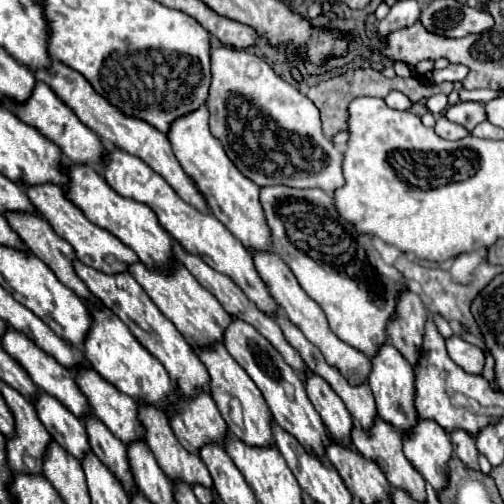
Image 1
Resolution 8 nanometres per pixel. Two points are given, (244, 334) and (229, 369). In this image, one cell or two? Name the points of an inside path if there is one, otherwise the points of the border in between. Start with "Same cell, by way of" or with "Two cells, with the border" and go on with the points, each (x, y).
Two cells, with the border (223, 342), (224, 347), (236, 360), (236, 363), (239, 363), (240, 367), (247, 371), (248, 377), (254, 381), (256, 387), (260, 388), (269, 407)

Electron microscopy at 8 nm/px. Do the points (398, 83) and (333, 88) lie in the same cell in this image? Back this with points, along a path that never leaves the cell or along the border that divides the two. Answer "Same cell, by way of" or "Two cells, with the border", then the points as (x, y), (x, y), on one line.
Same cell, by way of (365, 86)

